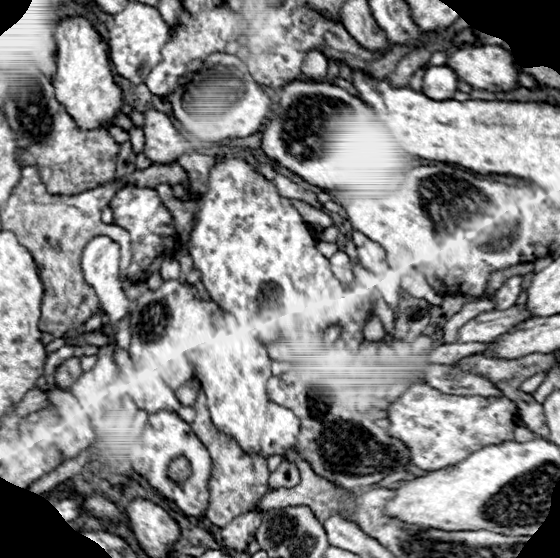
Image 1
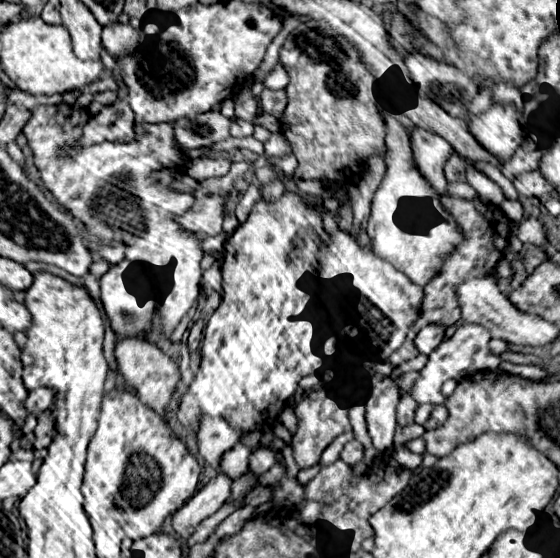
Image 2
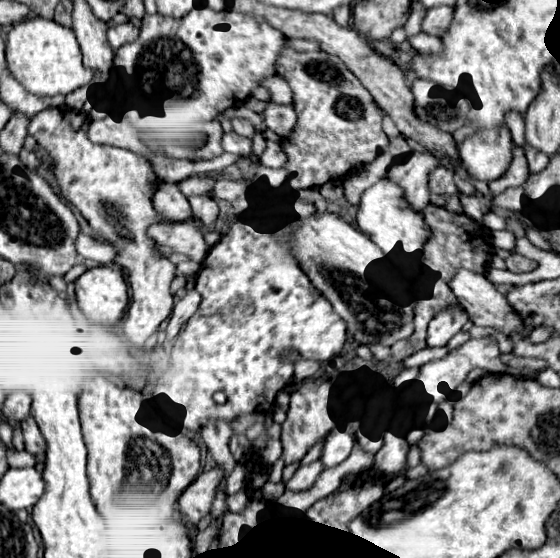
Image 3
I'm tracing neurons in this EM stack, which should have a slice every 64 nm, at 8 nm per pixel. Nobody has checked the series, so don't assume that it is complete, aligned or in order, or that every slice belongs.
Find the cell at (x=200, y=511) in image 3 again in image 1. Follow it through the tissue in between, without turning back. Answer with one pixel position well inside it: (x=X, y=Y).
(x=162, y=144)

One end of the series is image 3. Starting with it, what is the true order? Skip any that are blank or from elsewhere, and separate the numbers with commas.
3, 2, 1

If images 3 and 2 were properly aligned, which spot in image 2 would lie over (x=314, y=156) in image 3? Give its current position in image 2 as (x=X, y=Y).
(x=315, y=143)

